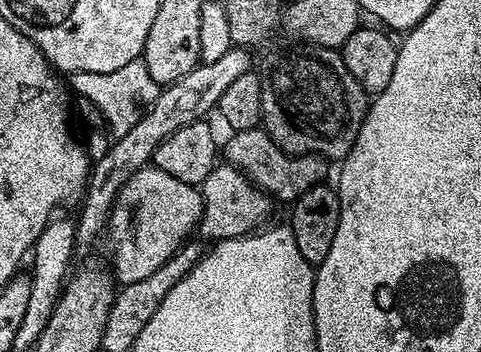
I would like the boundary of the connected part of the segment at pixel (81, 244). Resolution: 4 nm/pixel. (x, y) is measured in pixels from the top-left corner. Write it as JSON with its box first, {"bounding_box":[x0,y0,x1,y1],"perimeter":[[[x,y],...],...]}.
{"bounding_box":[75,45,254,258],"perimeter":[[[233,45],[228,50],[228,52],[226,52],[223,55],[223,57],[221,57],[221,59],[219,59],[216,62],[213,62],[213,64],[201,64],[200,63],[196,66],[196,68],[194,70],[190,71],[190,73],[183,75],[182,78],[175,80],[175,82],[173,82],[172,84],[169,84],[166,87],[163,87],[158,93],[157,100],[155,102],[153,102],[153,104],[151,106],[148,107],[146,112],[143,114],[142,118],[140,120],[138,120],[138,122],[136,122],[136,124],[134,124],[134,126],[132,126],[132,128],[130,128],[130,131],[128,131],[128,133],[124,134],[124,136],[122,136],[120,138],[115,139],[109,145],[108,150],[103,158],[100,158],[100,160],[98,160],[97,162],[95,162],[91,165],[90,171],[89,171],[89,177],[86,181],[85,191],[84,191],[82,199],[81,199],[81,202],[83,201],[82,202],[82,210],[80,212],[80,216],[77,215],[77,218],[76,218],[77,225],[76,225],[76,230],[75,230],[75,257],[80,258],[82,256],[86,256],[93,250],[93,248],[94,248],[93,243],[99,238],[99,236],[101,239],[101,236],[105,233],[105,230],[107,229],[109,214],[112,210],[113,202],[116,201],[117,194],[120,192],[122,186],[126,183],[126,181],[129,180],[129,178],[132,176],[132,174],[134,172],[136,172],[138,169],[140,169],[142,167],[145,167],[151,161],[153,154],[157,150],[157,146],[160,145],[161,142],[163,142],[166,139],[166,137],[168,137],[170,134],[172,134],[174,132],[174,130],[181,129],[182,126],[193,124],[195,121],[198,121],[200,119],[205,119],[209,115],[208,112],[211,109],[213,111],[219,105],[223,91],[225,91],[227,89],[227,87],[229,87],[231,85],[231,83],[233,83],[235,81],[235,79],[237,79],[239,77],[239,75],[244,74],[244,73],[248,73],[253,69],[254,65],[252,65],[252,56],[249,52],[251,52],[251,51],[247,47],[244,47],[241,45]]]}

